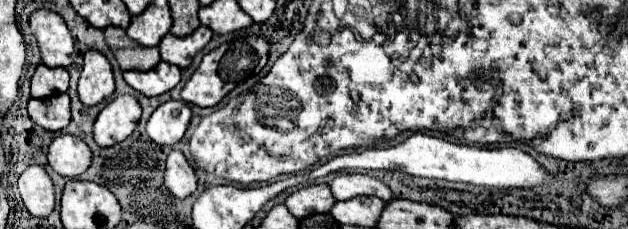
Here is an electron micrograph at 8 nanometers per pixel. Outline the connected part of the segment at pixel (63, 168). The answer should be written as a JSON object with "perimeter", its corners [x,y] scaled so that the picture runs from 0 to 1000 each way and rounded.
{"perimeter":[[[92,590],[76,651],[80,729],[102,773],[124,773],[143,729],[146,668],[140,633],[118,590]]]}

